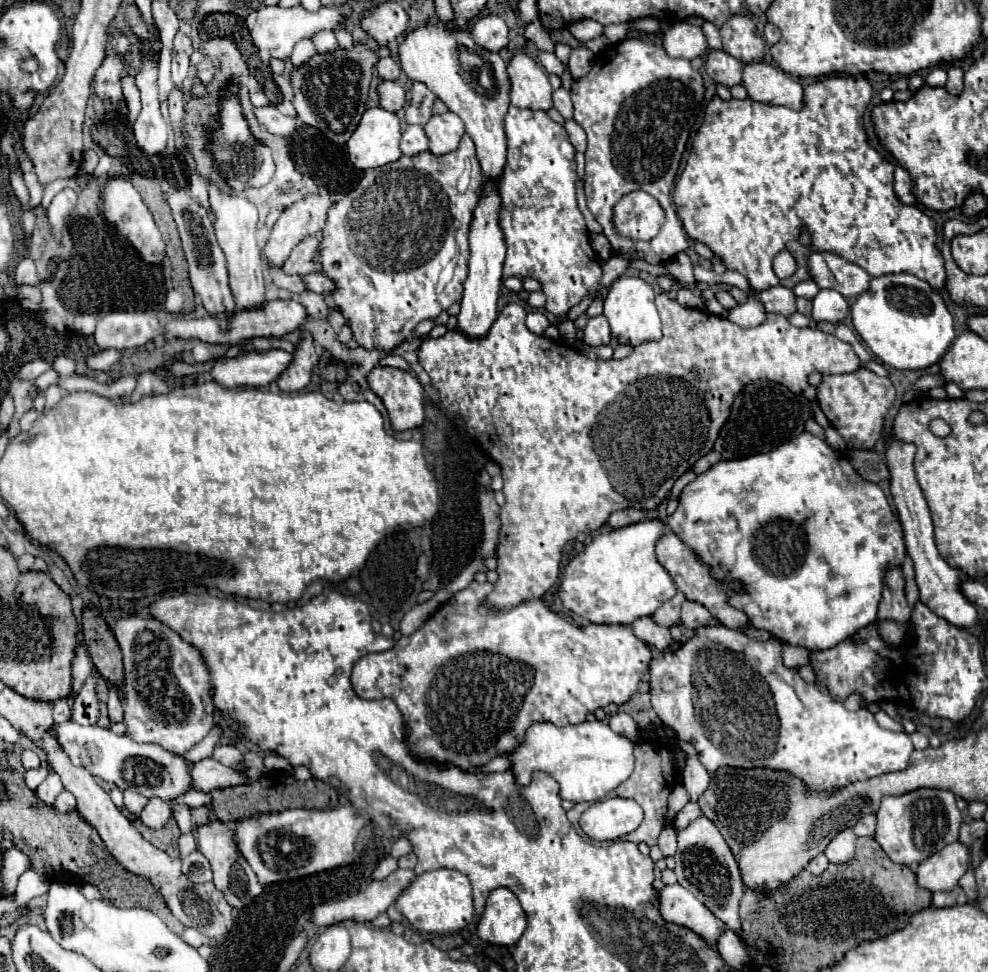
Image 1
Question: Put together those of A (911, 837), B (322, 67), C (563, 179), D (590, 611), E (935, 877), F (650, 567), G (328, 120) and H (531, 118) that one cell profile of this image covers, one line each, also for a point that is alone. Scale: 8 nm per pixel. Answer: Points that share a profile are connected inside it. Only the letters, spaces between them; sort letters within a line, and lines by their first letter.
A
B G
C H
D F
E

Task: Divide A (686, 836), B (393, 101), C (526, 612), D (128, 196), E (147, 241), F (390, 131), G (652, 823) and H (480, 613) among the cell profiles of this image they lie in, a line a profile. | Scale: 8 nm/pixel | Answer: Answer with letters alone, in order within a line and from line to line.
A
B
C H
D E
F
G

